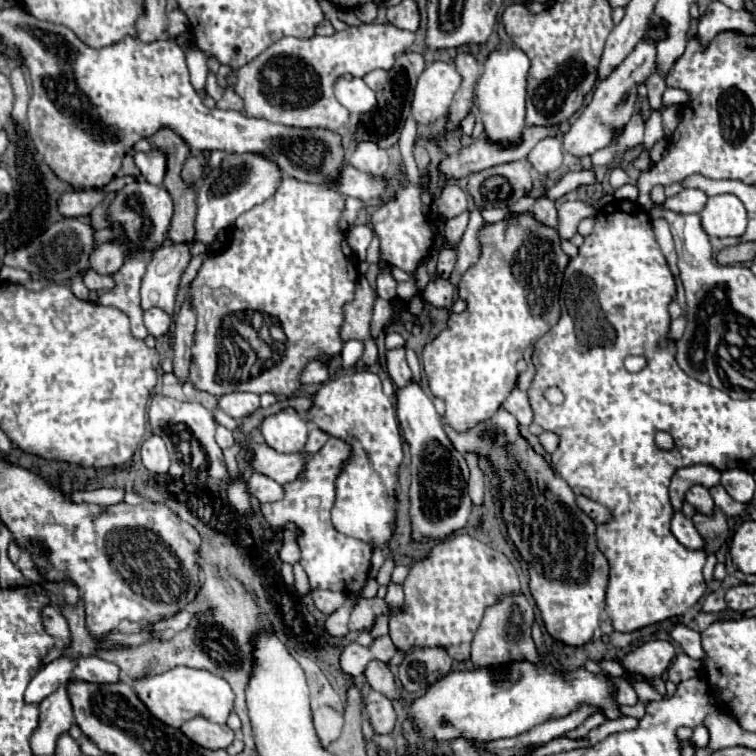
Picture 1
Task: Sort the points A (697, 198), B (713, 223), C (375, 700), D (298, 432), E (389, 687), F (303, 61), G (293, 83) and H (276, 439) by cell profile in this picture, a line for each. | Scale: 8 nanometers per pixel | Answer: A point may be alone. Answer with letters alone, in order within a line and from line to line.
A
B
C
D H
E
F G

